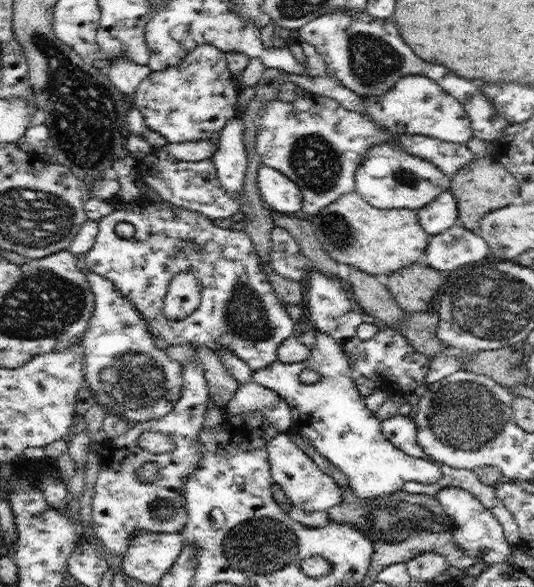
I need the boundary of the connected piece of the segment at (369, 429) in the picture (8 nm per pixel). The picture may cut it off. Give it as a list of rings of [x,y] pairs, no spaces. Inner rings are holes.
[[[317,331],[315,346],[303,362],[285,364],[277,359],[269,366],[255,370],[253,378],[257,384],[275,390],[286,400],[291,420],[301,428],[301,435],[333,462],[340,475],[345,476],[344,485],[351,487],[360,499],[371,500],[393,494],[401,491],[404,483],[410,481],[421,484],[438,482],[442,474],[437,462],[430,458],[409,456],[383,436],[382,420],[365,405],[364,396],[355,388],[352,371],[355,372],[335,339]],[[308,366],[320,374],[319,382],[311,386],[300,382],[300,372]]]

